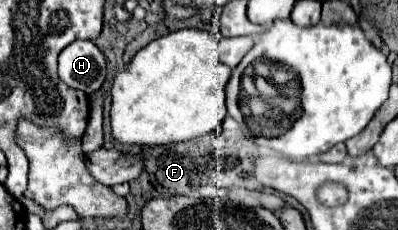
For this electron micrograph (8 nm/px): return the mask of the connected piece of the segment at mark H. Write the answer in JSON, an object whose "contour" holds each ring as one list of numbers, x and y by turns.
{"contour":[[75,40,59,54,59,76,65,84,93,94,105,82,107,62,91,40]]}

